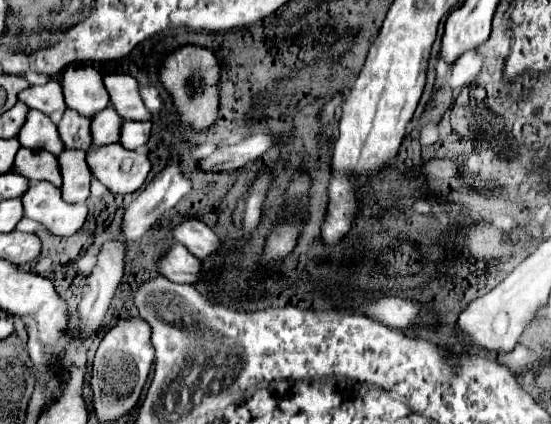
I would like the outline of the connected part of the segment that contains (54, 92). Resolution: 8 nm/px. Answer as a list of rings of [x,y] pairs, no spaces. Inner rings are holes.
[[[49,80],[43,86],[29,86],[23,92],[19,92],[19,100],[23,104],[27,104],[29,108],[41,110],[45,114],[53,114],[53,112],[63,112],[67,106],[63,102],[63,94],[61,94],[61,84],[59,80]]]

